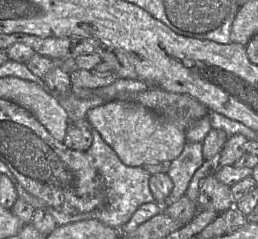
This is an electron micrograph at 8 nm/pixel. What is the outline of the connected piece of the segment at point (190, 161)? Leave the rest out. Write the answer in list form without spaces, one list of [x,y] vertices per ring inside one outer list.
[[[186,142],[183,152],[168,164],[168,174],[173,182],[173,190],[161,205],[162,207],[173,205],[186,194],[192,177],[204,161],[203,143]]]

